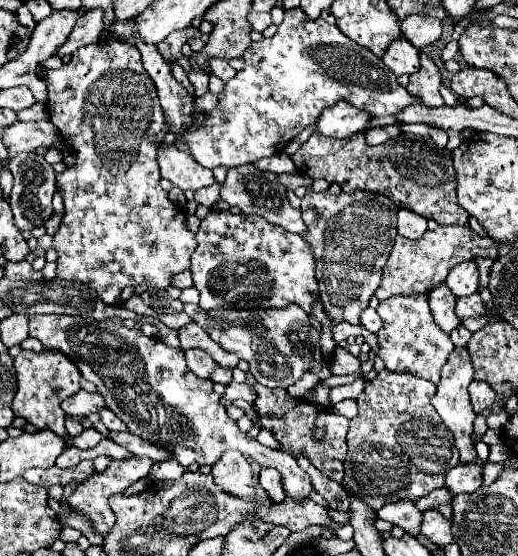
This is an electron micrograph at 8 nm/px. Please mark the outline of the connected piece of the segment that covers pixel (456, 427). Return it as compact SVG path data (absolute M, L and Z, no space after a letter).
M456 347L450 353L450 359L446 361L446 365L442 367L442 377L438 383L438 391L432 399L434 409L438 411L438 415L442 417L442 421L448 425L448 429L454 433L454 443L460 451L460 461L468 463L470 459L476 459L476 451L474 451L474 443L472 443L472 423L476 419L476 413L472 411L470 405L470 395L468 395L468 385L474 379L474 365L470 359L470 353L466 347Z

